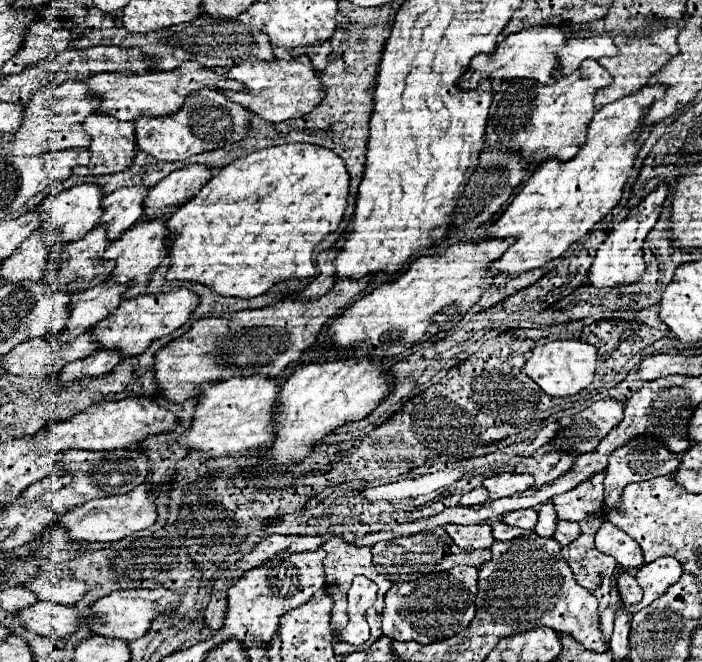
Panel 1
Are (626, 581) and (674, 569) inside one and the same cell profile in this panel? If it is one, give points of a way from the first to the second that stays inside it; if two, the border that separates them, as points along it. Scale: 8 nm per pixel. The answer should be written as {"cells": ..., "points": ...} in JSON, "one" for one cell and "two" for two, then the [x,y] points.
{"cells":"two","points":[[625,605],[631,606],[642,602],[642,590],[640,585],[638,585],[638,582],[636,581],[634,572]]}

